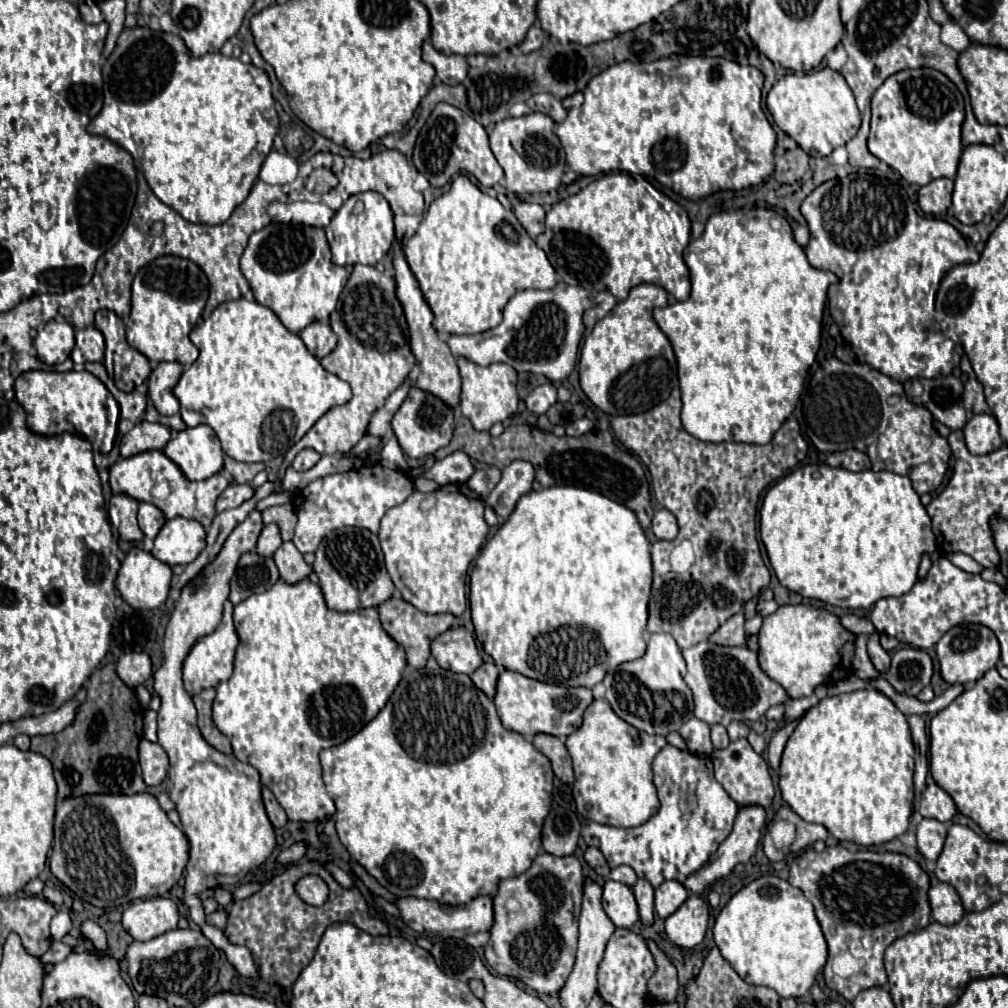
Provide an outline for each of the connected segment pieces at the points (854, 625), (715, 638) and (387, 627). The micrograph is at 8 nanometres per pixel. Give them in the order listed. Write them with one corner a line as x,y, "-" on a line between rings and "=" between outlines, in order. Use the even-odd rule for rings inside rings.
854,614
842,615
840,617
840,621
842,621
842,625
848,629
848,631
852,631
852,633
864,633
864,635
872,635
875,632
875,627
872,625
872,621
870,619
860,619
860,617
856,617
=
736,613
732,615
724,625
720,625
708,639
716,645
732,645
732,647
744,647
746,645
746,627
744,627
744,615
=
396,593
392,599
384,601
384,603
378,607
378,613
382,613
382,615
380,615
380,621
382,621
384,631
386,631
396,643
400,643
400,645
404,647
408,665
412,665
414,669
418,670
426,667
426,661
428,661
430,655
432,655
432,651
430,651
432,641
434,641
438,635
446,633
446,631
454,625
454,619
456,619
456,617
450,615
450,613
444,613
444,615
426,615
426,613
418,611
416,607
412,607
410,603
406,603
398,593

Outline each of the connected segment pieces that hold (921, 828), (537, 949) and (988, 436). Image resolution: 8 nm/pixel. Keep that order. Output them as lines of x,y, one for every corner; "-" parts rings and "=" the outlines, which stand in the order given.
922,819
916,827
916,839
918,839
918,851
930,859
930,861
936,861
940,851
942,851
942,845
944,845
944,839
946,839
946,833
948,833
948,825
946,823
940,823
936,819
=
542,851
532,861
532,867
526,873
500,881
498,895
494,897
494,925
490,931
490,935
494,933
494,937
490,937
490,941
484,947
484,957
486,957
488,965
498,975
518,979
540,995
558,995
558,991
564,987
568,975
572,973
574,959
576,959
582,885
584,885
582,865
574,855
556,857
546,851
=
980,413
974,415
966,427
964,427
966,445
974,455
986,455
990,451
996,451
1002,445
1000,433
998,433
998,421
994,415

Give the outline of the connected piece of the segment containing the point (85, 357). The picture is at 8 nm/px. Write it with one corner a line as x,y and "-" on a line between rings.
96,327
75,330
75,347
70,354
74,363
99,362
104,359
104,337

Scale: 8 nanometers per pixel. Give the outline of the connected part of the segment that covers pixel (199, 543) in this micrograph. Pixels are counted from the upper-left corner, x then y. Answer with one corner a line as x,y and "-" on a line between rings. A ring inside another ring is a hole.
168,519
154,539
152,555
170,567
192,563
206,547
206,531
194,519

